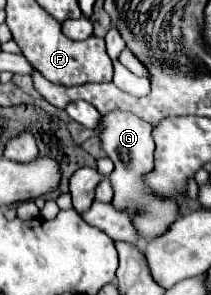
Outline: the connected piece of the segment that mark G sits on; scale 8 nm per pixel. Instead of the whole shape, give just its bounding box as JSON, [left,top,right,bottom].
[99,111,179,241]

